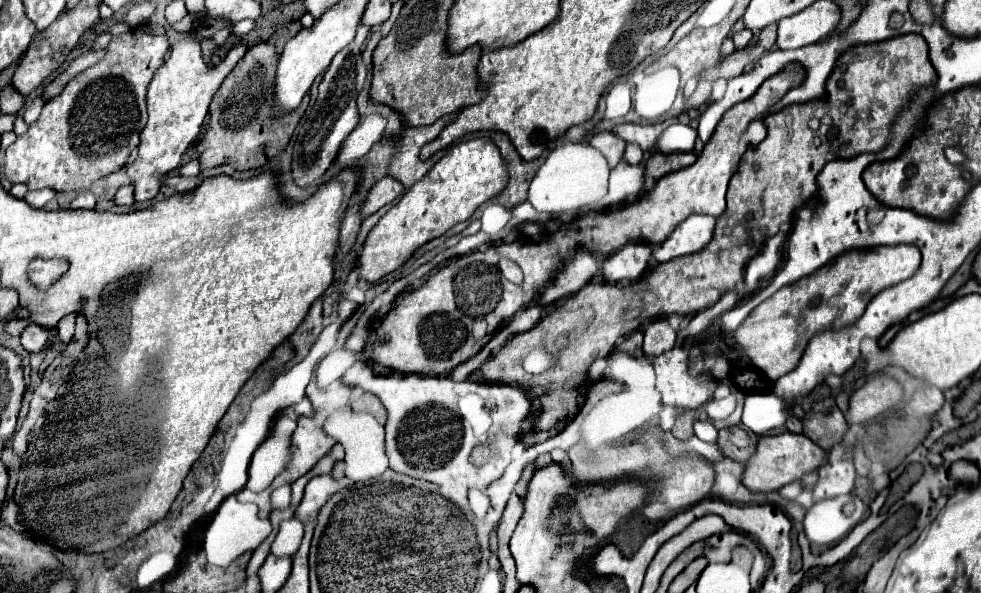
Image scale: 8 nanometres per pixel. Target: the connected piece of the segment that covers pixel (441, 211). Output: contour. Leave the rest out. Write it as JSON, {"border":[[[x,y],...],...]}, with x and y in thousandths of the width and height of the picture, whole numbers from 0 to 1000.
{"border":[[[482,233],[464,243],[427,307],[423,307],[376,391],[364,442],[364,459],[374,476],[405,455],[433,408],[474,374],[490,344],[509,331],[519,304],[517,277],[501,233]]]}

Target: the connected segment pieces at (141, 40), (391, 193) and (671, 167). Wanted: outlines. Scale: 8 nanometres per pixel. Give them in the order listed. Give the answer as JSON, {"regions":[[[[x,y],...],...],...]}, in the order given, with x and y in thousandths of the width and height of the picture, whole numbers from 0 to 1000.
{"regions":[[[[131,51],[113,64],[107,94],[93,115],[78,125],[62,159],[46,172],[38,206],[5,253],[3,293],[11,310],[25,310],[30,320],[56,317],[58,324],[89,320],[101,300],[107,300],[129,277],[131,260],[142,246],[142,223],[150,206],[148,159],[156,121],[166,108],[170,88],[170,61],[150,57],[148,51]]],[[[401,297],[388,300],[388,304],[376,320],[376,331],[374,331],[374,337],[372,337],[370,351],[368,351],[370,364],[376,364],[376,361],[384,358],[388,347],[405,337],[411,324],[413,324],[413,314],[411,314],[405,300],[401,300]]],[[[668,256],[668,260],[664,260],[662,270],[657,273],[657,304],[664,300],[664,304],[670,307],[672,300],[676,300],[676,297],[688,290],[688,287],[694,287],[694,283],[706,277],[708,266],[710,266],[710,263],[708,263],[706,256],[700,256],[700,260],[688,256],[688,260],[682,260],[682,263]]]]}

